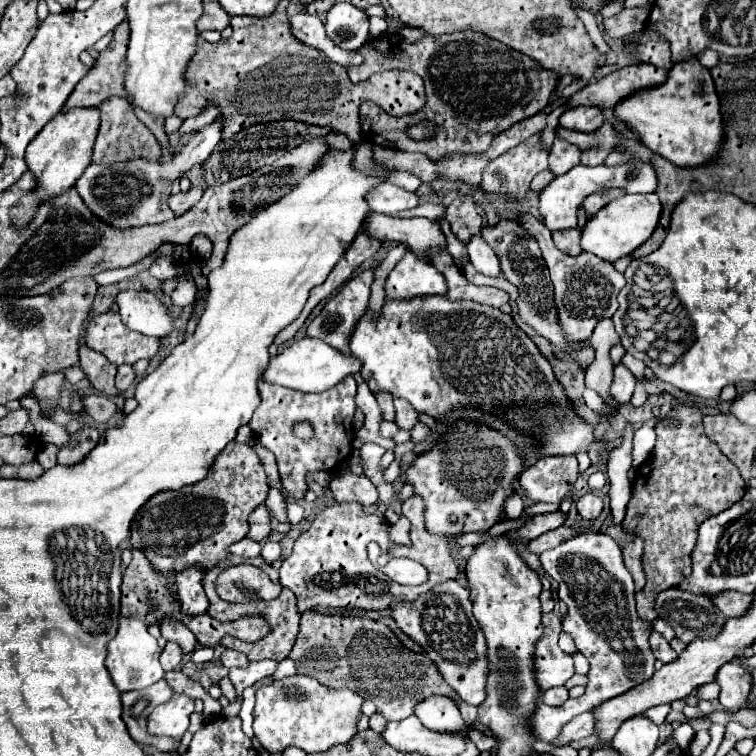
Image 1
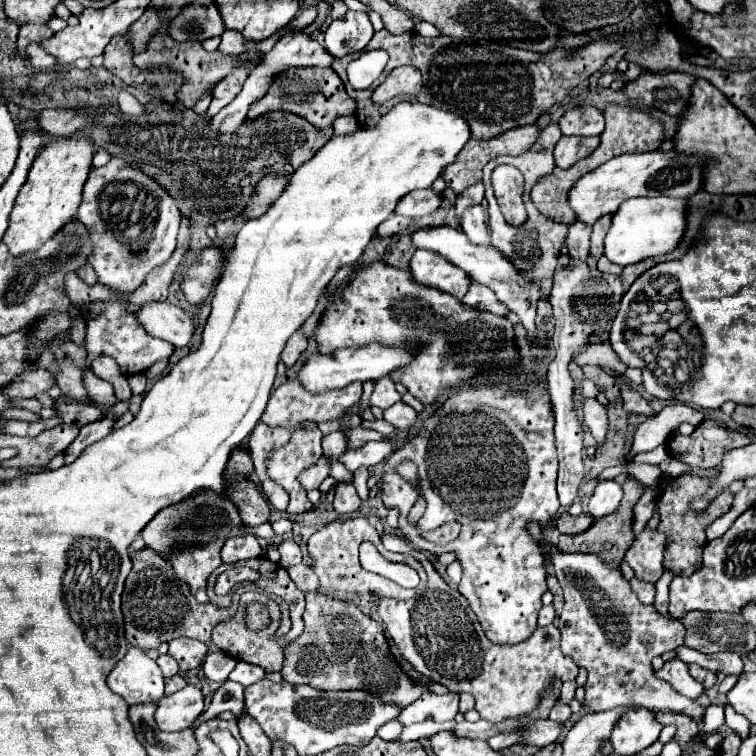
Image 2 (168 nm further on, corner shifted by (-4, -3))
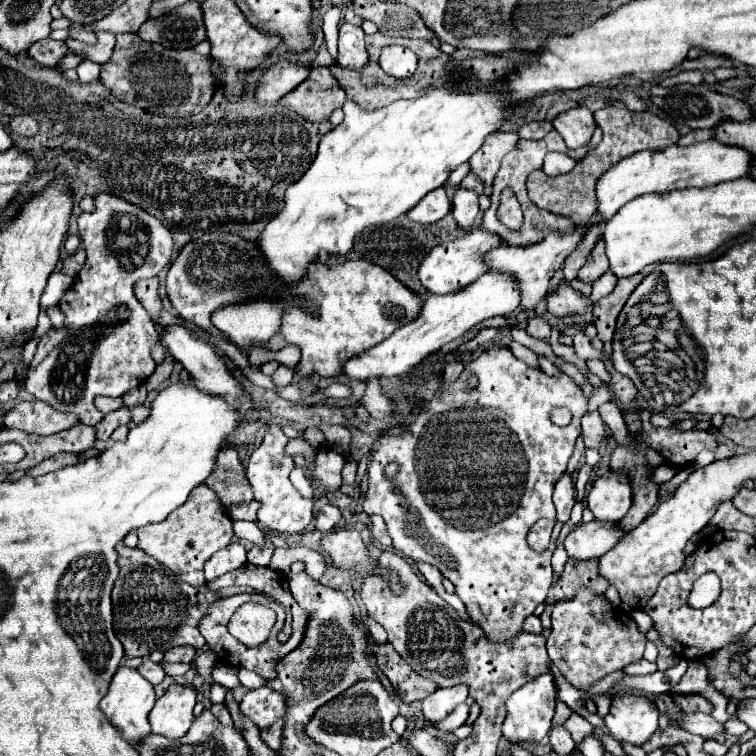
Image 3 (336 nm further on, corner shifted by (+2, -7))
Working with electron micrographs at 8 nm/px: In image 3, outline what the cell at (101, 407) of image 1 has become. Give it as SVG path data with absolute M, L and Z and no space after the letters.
M23 401L5 415L5 427L21 429L35 435L53 435L75 427L79 419L75 415L65 415L49 403L41 401Z

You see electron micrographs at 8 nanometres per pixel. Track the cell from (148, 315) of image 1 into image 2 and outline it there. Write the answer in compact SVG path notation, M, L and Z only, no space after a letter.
M167 301L149 303L135 315L151 337L169 341L175 347L187 347L195 331L193 319L183 309Z

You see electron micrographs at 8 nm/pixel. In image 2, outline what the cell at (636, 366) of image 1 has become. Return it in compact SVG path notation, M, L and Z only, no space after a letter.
M605 343L591 344L581 355L574 358L574 361L580 367L583 367L585 363L589 363L589 365L605 365L605 367L611 367L613 371L617 371L617 373L623 373L627 369L627 367L623 367L623 363L619 363L619 359L615 359L615 353Z

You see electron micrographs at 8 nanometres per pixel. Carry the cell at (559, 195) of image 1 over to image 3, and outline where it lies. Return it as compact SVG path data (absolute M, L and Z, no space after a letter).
M713 139L689 147L669 145L657 151L639 151L621 159L617 165L609 167L609 171L605 171L605 175L601 175L601 179L597 181L595 187L597 215L601 215L601 219L607 221L619 211L621 205L645 193L667 193L675 189L709 187L721 181L733 181L747 175L749 165L751 165L751 155L747 151L739 147L723 145Z

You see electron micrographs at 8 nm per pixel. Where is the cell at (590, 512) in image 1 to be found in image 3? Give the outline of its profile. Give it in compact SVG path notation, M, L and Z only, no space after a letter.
M607 471L593 483L587 495L587 507L591 509L595 519L613 523L619 521L631 507L629 479L625 479L625 475Z

